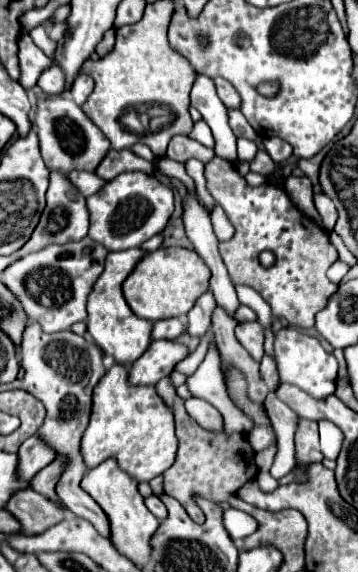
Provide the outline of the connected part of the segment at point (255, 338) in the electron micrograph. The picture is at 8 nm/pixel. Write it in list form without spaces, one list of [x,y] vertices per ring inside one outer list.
[[[244,322],[244,324],[238,324],[236,326],[236,338],[238,342],[248,350],[248,354],[260,362],[262,354],[264,354],[264,330],[258,322]]]

